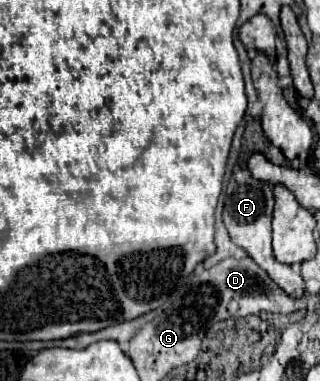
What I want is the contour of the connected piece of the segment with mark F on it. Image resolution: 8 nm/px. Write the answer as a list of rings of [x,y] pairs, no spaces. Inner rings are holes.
[[[236,185],[224,199],[224,225],[230,233],[230,239],[242,247],[260,269],[264,269],[270,279],[282,289],[286,291],[288,297],[298,299],[304,295],[304,279],[300,275],[294,273],[294,269],[290,265],[278,263],[272,255],[272,207],[274,207],[274,197],[272,197],[272,185]]]

